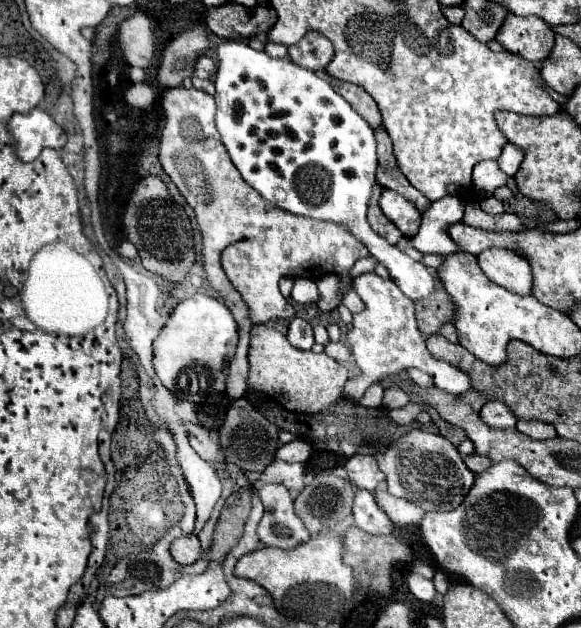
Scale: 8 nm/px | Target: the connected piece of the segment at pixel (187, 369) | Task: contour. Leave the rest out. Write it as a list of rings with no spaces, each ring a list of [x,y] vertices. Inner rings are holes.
[[[204,293],[180,301],[172,311],[166,327],[154,341],[154,369],[162,385],[192,403],[200,403],[212,393],[226,391],[228,359],[234,357],[238,345],[238,325],[232,311],[218,299]]]

